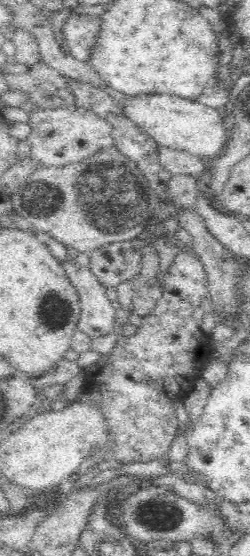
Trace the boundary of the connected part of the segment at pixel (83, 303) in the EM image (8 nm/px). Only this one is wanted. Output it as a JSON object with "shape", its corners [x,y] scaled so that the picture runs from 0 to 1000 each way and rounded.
{"shape":[[[296,466],[236,469],[292,511],[320,545],[308,592],[372,610],[472,590],[460,556],[424,529],[424,514],[368,489],[360,478],[324,480]]]}

